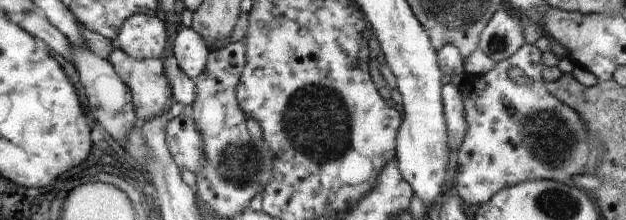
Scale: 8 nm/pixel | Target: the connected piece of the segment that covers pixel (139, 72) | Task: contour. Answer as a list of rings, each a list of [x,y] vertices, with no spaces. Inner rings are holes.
[[[116,44],[114,48],[115,50],[110,54],[108,60],[120,78],[129,86],[137,119],[147,122],[167,113],[171,107],[171,90],[173,87],[169,87],[170,81],[167,81],[167,77],[165,77],[166,71],[163,71],[163,61],[155,58],[139,60],[127,55]]]

